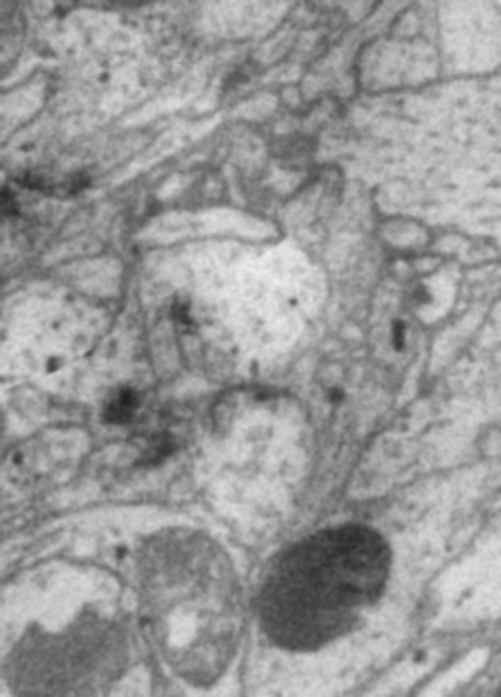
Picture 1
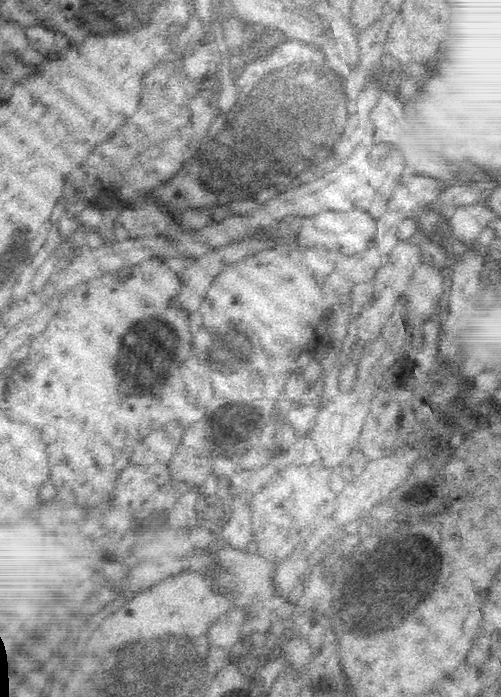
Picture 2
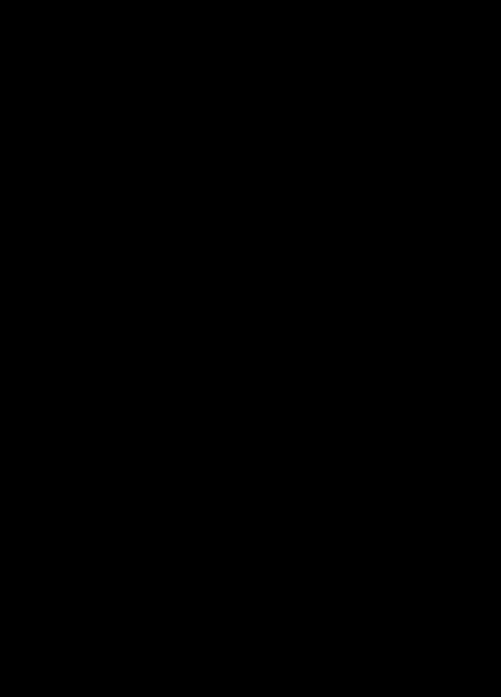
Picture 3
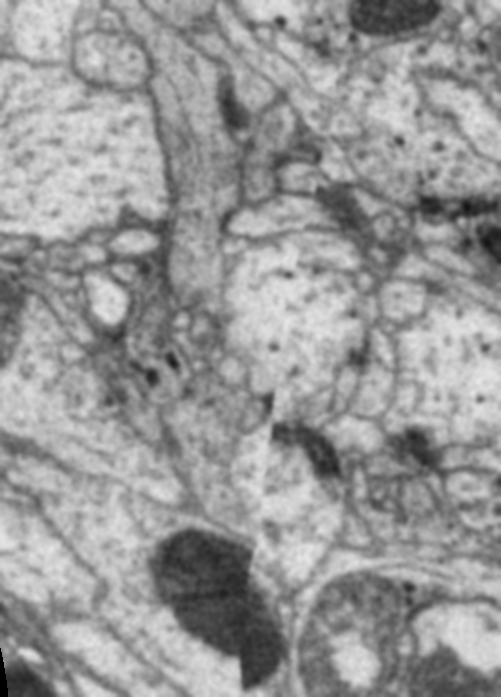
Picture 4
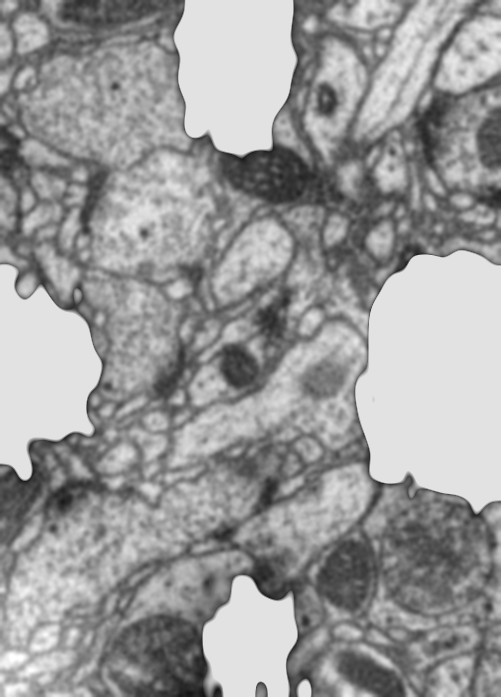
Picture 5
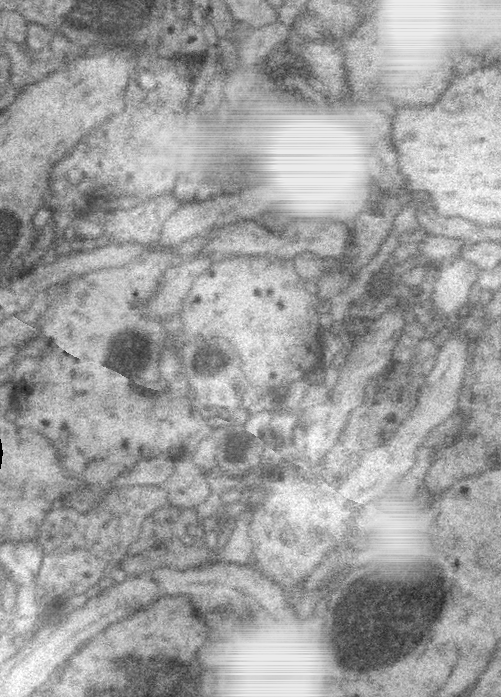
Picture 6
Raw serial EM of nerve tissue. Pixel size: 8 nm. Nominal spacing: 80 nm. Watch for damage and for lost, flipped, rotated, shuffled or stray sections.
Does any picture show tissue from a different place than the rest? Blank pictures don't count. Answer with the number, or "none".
5

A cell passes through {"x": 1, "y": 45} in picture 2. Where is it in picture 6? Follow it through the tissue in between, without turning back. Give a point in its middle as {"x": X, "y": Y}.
{"x": 8, "y": 25}

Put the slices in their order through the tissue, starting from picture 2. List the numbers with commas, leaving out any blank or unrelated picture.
2, 6, 4, 1

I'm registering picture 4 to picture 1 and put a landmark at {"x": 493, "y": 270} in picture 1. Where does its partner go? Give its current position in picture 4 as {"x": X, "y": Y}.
{"x": 55, "y": 275}

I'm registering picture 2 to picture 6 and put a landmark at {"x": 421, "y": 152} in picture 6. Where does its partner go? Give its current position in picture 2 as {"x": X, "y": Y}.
{"x": 419, "y": 101}

